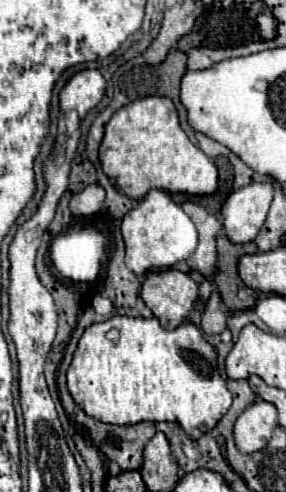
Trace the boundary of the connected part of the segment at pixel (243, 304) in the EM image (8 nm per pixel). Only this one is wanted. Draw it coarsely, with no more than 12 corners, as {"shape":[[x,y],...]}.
{"shape":[[218,235],[214,281],[228,311],[246,311],[254,291],[238,275],[238,259],[256,253],[254,243],[236,245]]}

